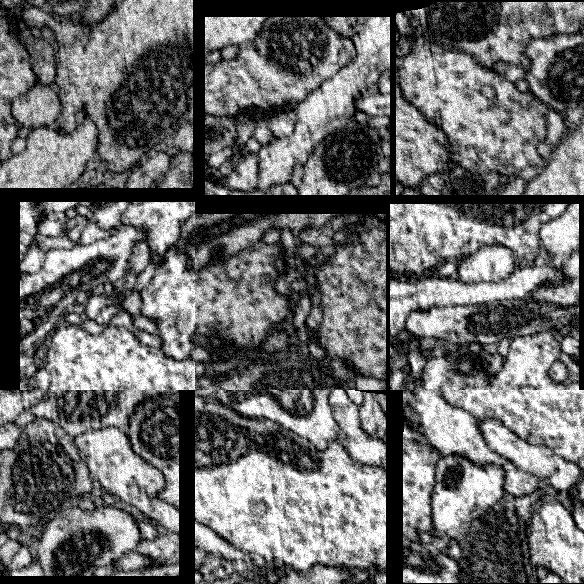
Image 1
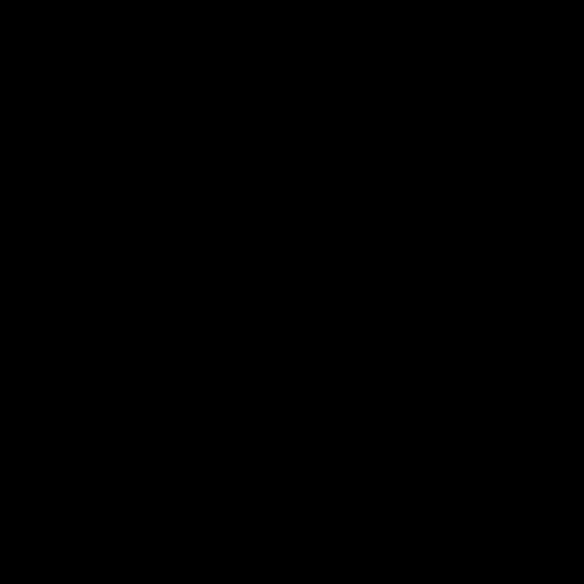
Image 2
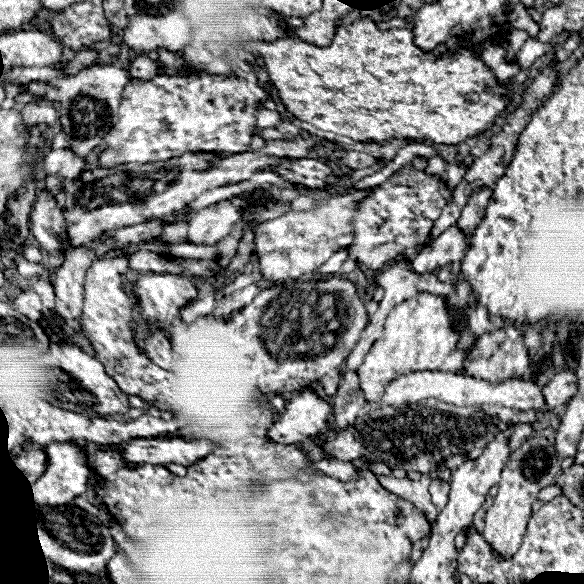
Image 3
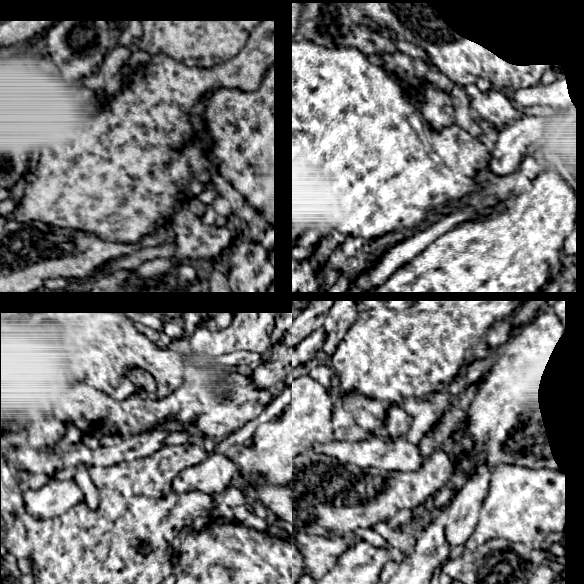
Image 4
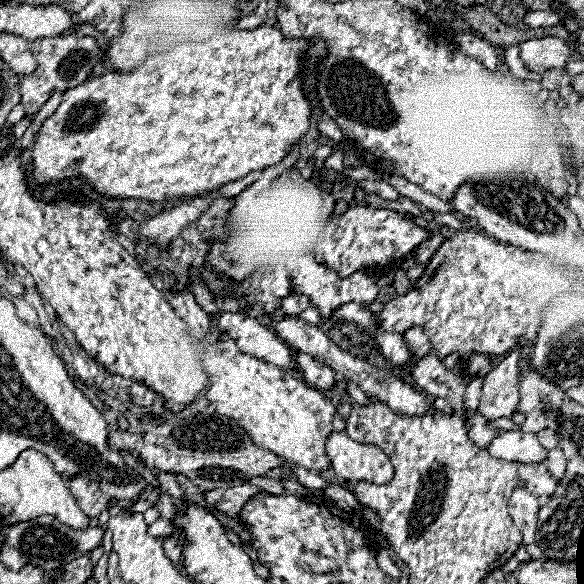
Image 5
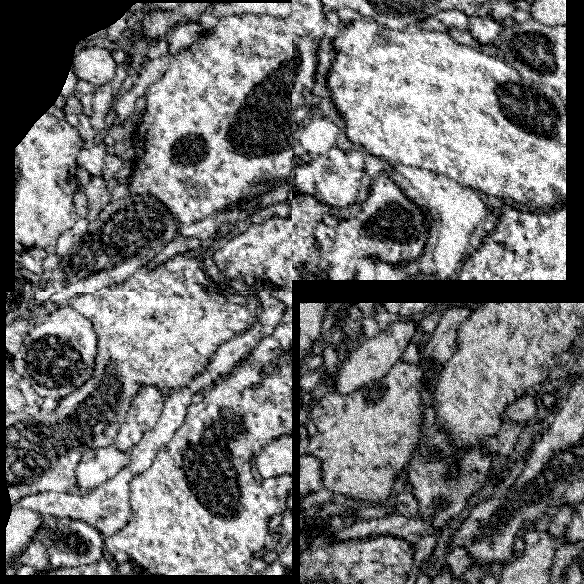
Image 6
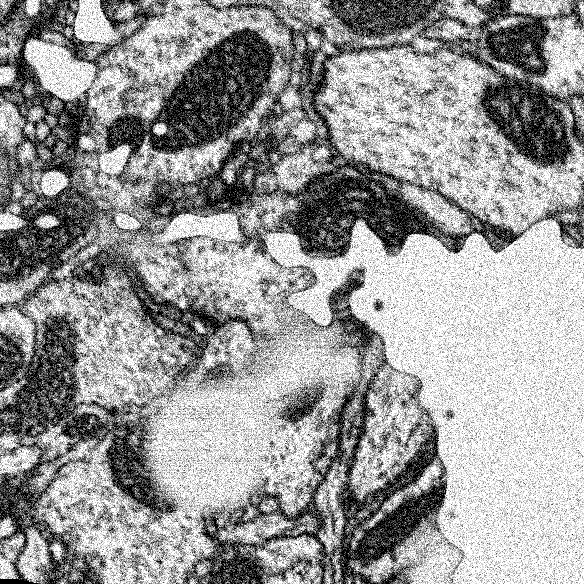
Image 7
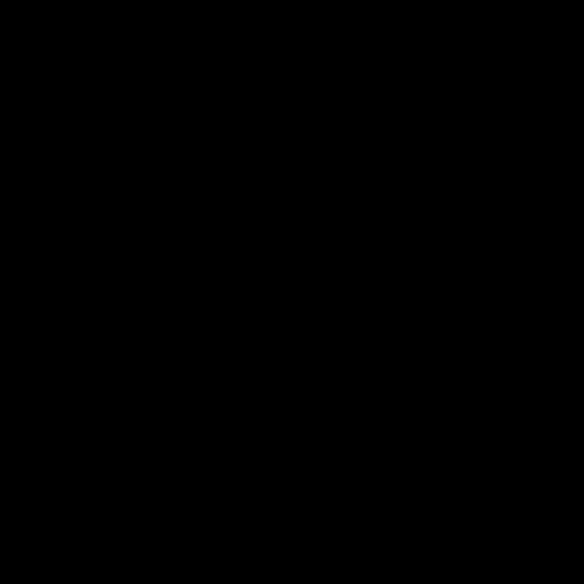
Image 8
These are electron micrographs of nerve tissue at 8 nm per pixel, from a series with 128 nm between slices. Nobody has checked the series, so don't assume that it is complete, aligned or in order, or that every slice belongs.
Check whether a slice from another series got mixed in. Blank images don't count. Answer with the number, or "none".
none

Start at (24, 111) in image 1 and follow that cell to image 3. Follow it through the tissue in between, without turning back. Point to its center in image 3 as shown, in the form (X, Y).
(452, 246)

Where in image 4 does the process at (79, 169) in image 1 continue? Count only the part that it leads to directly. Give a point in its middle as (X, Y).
(298, 414)

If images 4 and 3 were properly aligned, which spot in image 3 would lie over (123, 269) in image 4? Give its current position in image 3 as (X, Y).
(204, 208)

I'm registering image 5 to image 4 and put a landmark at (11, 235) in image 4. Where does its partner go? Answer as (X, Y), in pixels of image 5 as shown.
(520, 176)

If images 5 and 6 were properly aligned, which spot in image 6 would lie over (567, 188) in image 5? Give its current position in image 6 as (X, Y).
(80, 215)

